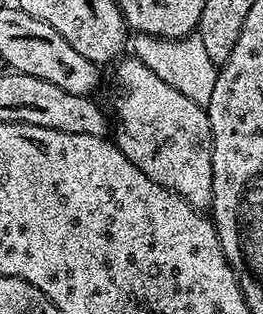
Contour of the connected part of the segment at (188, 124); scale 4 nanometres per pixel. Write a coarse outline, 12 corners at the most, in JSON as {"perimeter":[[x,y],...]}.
{"perimeter":[[117,61],[113,143],[152,182],[206,210],[203,105]]}

